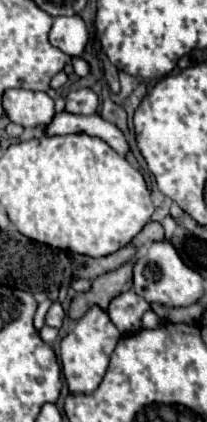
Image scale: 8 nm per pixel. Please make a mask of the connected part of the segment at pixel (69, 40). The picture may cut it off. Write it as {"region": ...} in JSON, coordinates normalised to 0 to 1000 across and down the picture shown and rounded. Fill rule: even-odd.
{"region":[[[382,38],[256,47],[237,100],[295,123],[314,123],[324,133],[391,133],[420,95],[430,95],[430,76]]]}

